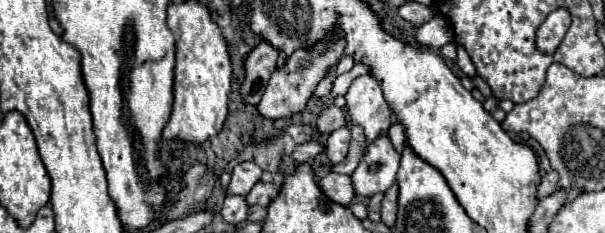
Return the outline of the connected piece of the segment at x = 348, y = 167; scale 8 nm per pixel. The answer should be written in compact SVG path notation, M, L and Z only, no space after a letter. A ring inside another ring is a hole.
M354 124L354 126L351 126L350 131L351 140L348 155L344 158L344 162L340 162L340 164L336 164L332 168L336 172L340 172L340 174L352 174L356 170L356 166L358 166L358 162L362 158L362 150L366 146L366 136L364 136L364 130L360 126Z

